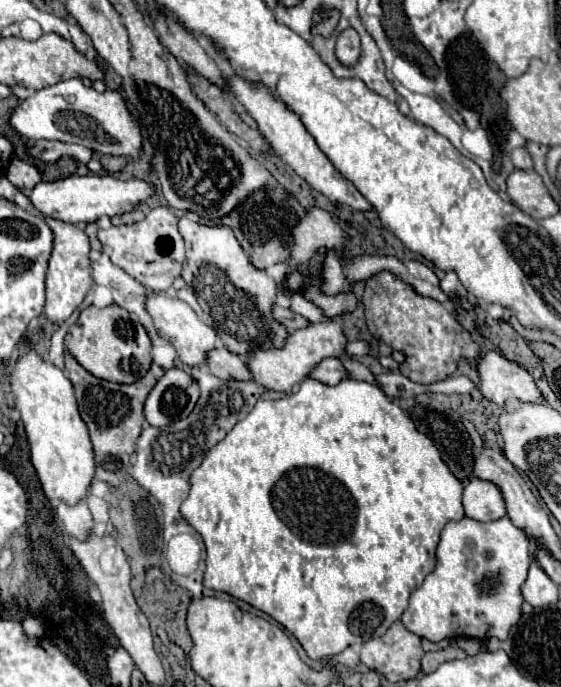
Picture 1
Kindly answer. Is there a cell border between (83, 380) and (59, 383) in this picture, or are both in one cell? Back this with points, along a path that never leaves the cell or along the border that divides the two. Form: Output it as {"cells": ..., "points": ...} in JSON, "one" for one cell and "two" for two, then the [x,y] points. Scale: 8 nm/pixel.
{"cells":"two","points":[[65,368],[76,392],[80,416],[88,425],[95,459]]}

